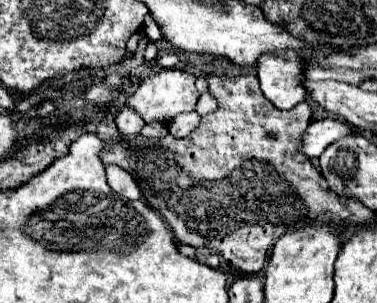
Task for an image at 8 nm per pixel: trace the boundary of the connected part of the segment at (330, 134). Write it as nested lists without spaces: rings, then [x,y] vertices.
[[[321,118],[321,120],[313,120],[305,134],[301,134],[301,150],[307,158],[315,160],[323,154],[323,150],[335,142],[337,138],[345,138],[349,134],[355,134],[355,130],[339,120],[333,118]]]

